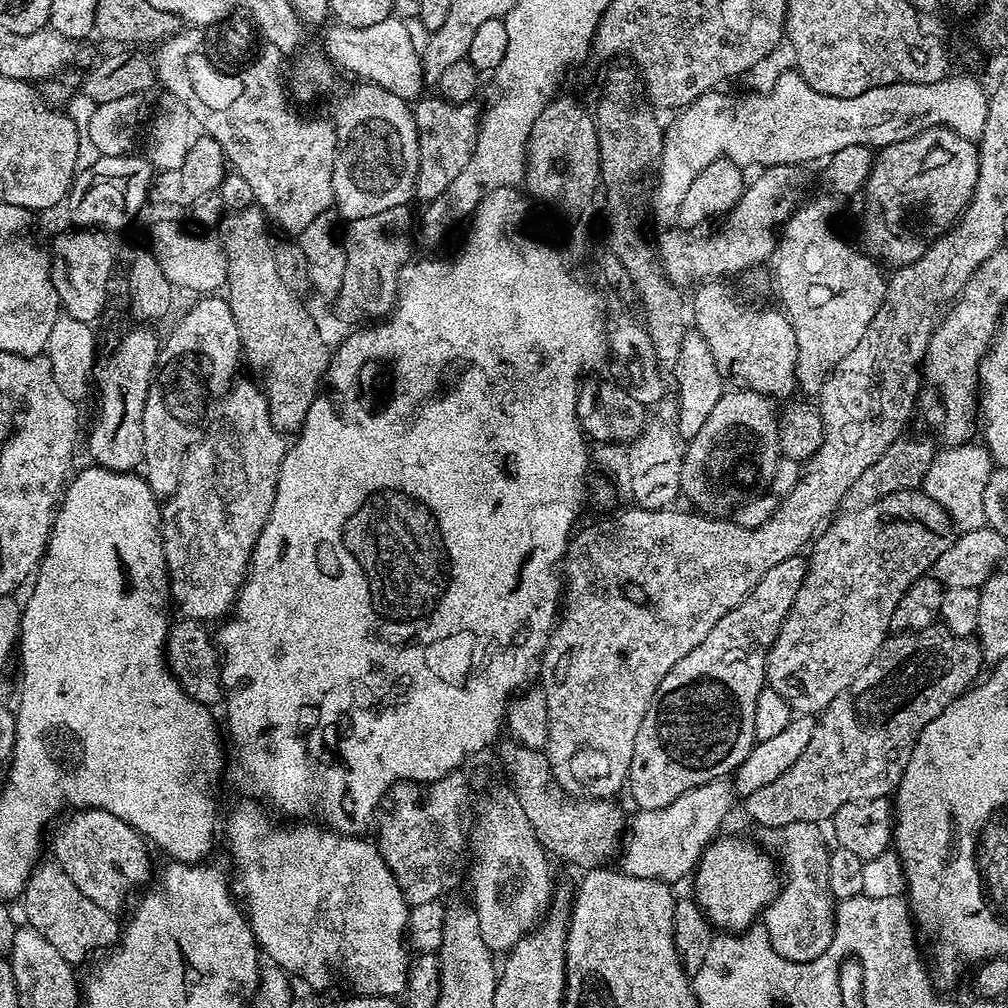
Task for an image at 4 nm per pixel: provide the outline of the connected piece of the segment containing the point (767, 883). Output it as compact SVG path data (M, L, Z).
M723 836L713 840L704 849L704 854L694 869L694 899L707 916L709 924L739 934L755 925L758 917L776 897L777 861L759 843L751 844L740 836Z

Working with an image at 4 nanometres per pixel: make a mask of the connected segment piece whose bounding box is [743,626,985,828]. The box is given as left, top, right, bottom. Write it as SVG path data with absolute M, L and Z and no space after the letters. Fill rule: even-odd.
M943 626L924 628L921 632L902 632L889 635L883 646L880 647L880 653L876 655L876 659L870 661L866 670L862 670L862 674L858 674L858 678L854 678L854 682L850 686L846 686L846 690L842 690L842 694L838 694L838 698L834 698L834 702L830 702L830 706L819 713L814 738L810 738L810 746L806 746L802 758L798 758L798 762L794 762L794 766L790 766L790 770L786 770L786 774L774 778L774 782L762 786L762 790L754 790L754 794L750 794L743 801L749 818L760 828L781 828L782 826L790 826L794 822L820 824L821 822L831 821L832 815L842 806L846 806L846 802L883 800L891 797L900 784L902 774L910 762L912 751L922 734L922 730L926 730L926 726L930 726L930 722L934 722L934 718L938 718L938 714L942 714L942 710L946 710L946 706L950 706L950 702L959 700L969 688L977 683L978 677L981 675L980 664L983 665L984 663L984 653L975 639L956 636L950 629Z

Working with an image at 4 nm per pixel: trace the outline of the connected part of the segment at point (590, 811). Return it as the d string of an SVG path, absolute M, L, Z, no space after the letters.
M520 764L520 788L510 788L521 807L526 820L530 822L534 830L536 841L542 845L549 855L556 857L580 867L580 870L603 867L613 855L613 858L621 849L625 834L628 830L628 814L625 814L622 807L614 804L609 799L590 800L587 798L572 797L564 788L558 786L556 780L551 779L551 771L539 764Z

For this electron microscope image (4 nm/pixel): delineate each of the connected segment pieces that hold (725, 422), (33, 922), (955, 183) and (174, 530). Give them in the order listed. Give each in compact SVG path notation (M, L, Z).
M725 390L701 430L687 441L682 462L680 491L688 488L692 500L703 505L703 508L712 507L720 511L725 508L735 509L742 500L742 495L736 488L740 488L740 484L746 484L750 489L759 485L769 467L781 458L777 428L778 412L777 409L772 409L772 404L773 401L769 397L761 396L759 392Z
M54 860L41 861L33 868L24 884L23 900L27 923L51 942L70 965L78 966L85 960L89 950L113 947L122 934L116 918L82 894L82 890L70 881Z
M948 127L930 128L906 142L894 142L879 149L872 161L872 172L862 189L864 217L860 220L859 247L873 258L889 260L894 264L892 266L905 266L922 258L928 248L940 236L946 235L960 219L974 194L979 165L977 145Z
M237 379L235 383L221 395L225 396L222 397L217 404L215 401L214 412L216 408L217 416L209 422L208 429L204 432L204 437L202 437L197 444L195 441L195 443L189 447L188 451L185 452L184 465L180 471L178 486L174 490L174 494L167 497L162 504L162 511L160 514L160 536L164 539L164 561L168 567L170 596L174 601L175 607L177 604L177 606L184 611L181 613L189 620L209 622L208 620L214 619L215 616L224 618L231 613L236 603L236 597L240 595L240 587L244 585L245 579L250 571L252 551L258 542L258 534L262 534L264 523L267 522L270 510L274 506L274 494L278 486L278 474L280 473L282 462L284 461L284 454L290 447L289 441L287 439L284 441L285 433L277 428L276 423L272 421L265 389L261 387L261 385L259 388L252 380L239 380L240 379Z

